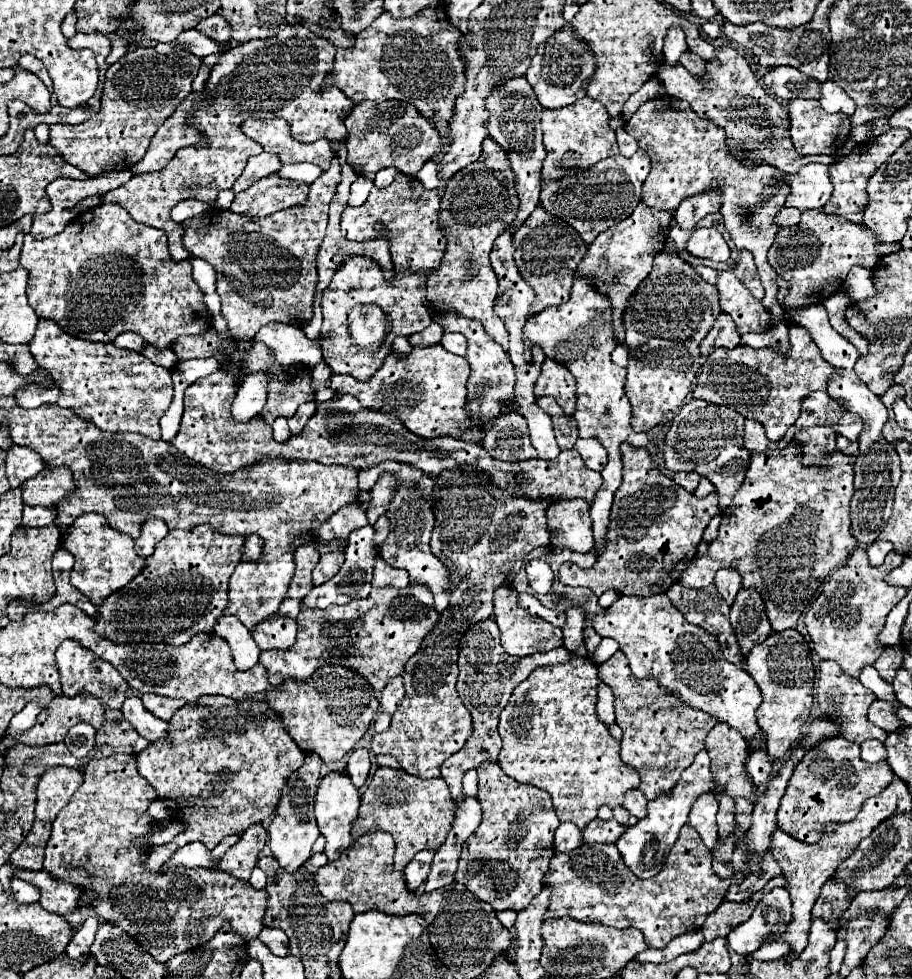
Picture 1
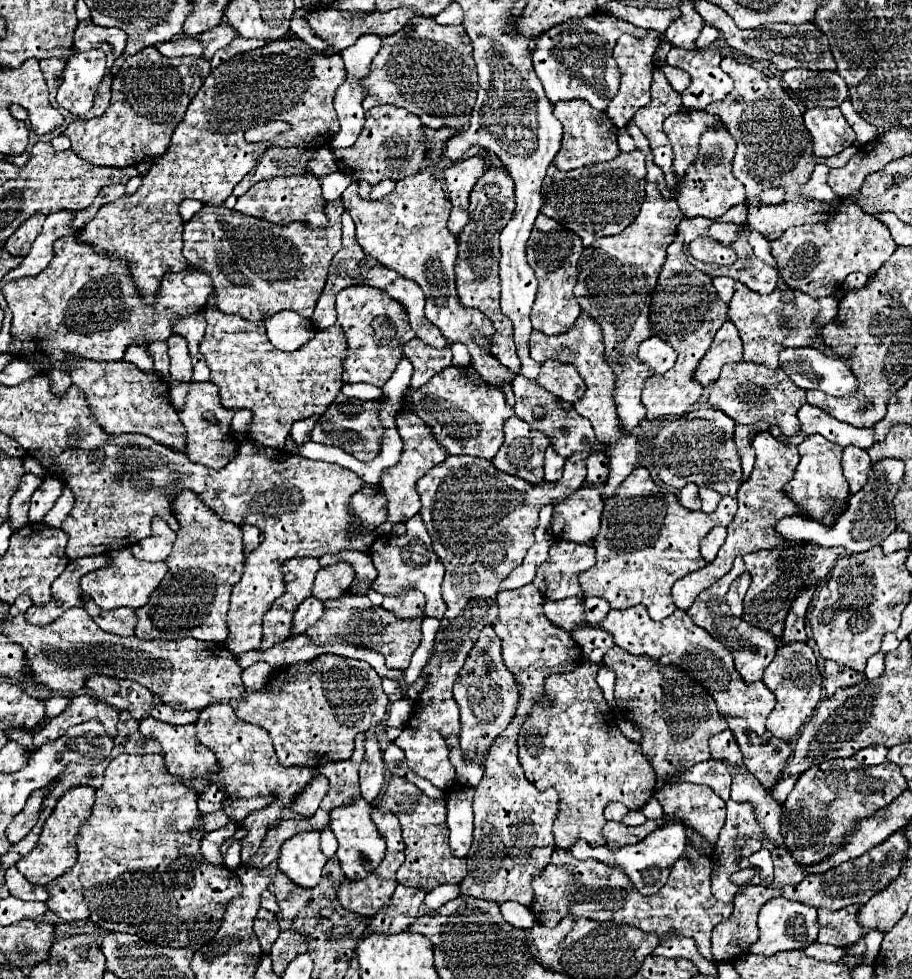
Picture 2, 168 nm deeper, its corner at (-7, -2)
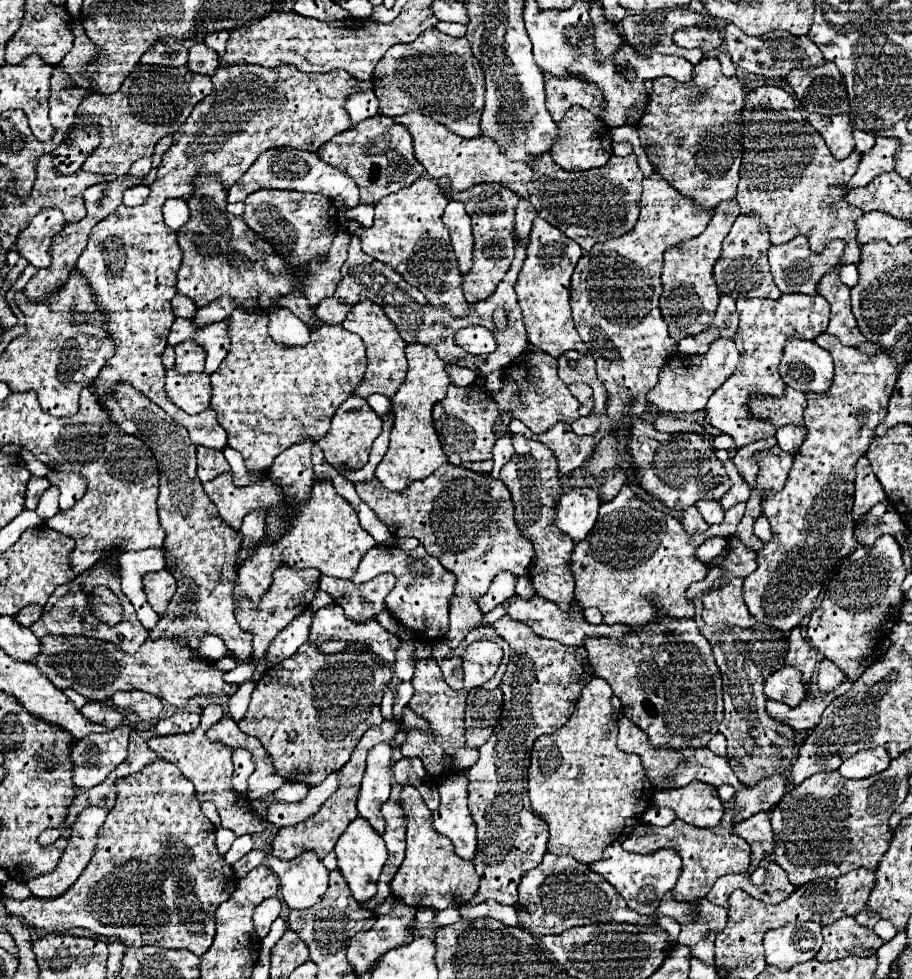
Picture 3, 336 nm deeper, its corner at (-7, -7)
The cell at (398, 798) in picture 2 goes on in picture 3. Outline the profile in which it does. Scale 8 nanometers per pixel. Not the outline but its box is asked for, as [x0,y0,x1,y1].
[390,785,478,911]

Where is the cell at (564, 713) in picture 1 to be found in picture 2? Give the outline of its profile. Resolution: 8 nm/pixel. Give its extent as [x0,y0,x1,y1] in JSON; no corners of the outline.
[518,662,656,848]

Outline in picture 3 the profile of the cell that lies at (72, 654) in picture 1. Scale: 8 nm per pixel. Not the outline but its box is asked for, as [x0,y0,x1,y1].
[108,691,162,723]

